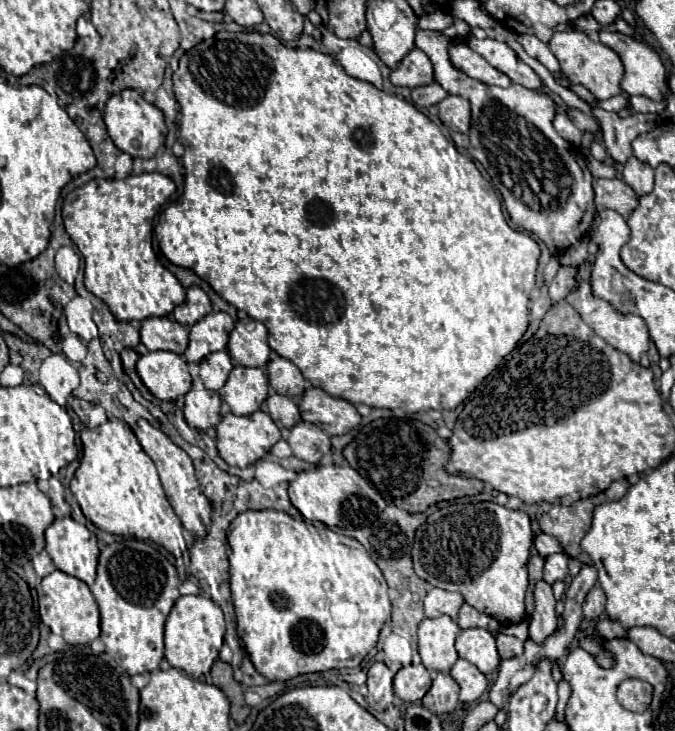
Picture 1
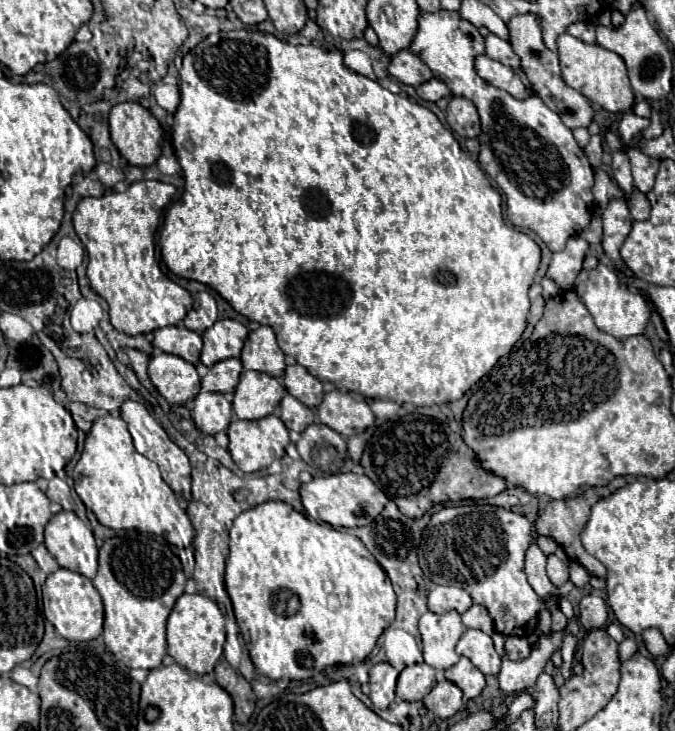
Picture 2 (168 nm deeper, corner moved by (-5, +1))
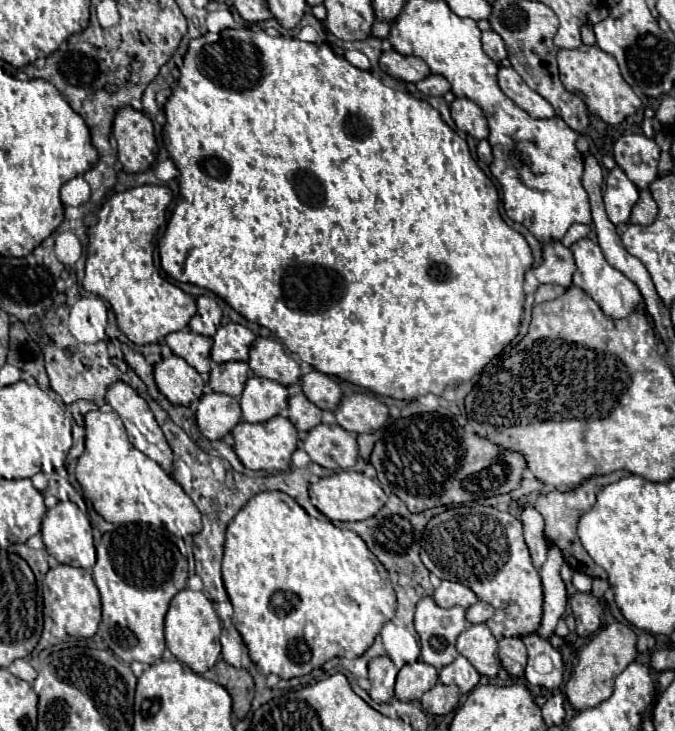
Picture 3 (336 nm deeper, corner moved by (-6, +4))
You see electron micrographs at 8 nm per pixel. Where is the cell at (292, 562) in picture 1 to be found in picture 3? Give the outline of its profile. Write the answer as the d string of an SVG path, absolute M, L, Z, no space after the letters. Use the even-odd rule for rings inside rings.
M282 491L254 495L228 523L221 570L226 593L236 611L232 623L244 639L250 659L264 675L274 673L282 679L292 679L308 675L334 657L356 659L366 653L374 637L396 613L394 587L378 571L374 553L360 535L310 517Z

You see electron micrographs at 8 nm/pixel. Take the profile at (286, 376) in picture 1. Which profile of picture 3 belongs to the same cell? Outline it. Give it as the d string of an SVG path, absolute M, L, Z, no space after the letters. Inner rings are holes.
M310 371L306 375L300 377L300 387L304 391L304 395L320 409L326 409L326 411L334 411L340 397L342 397L342 391L338 387L338 383L320 373L320 371Z

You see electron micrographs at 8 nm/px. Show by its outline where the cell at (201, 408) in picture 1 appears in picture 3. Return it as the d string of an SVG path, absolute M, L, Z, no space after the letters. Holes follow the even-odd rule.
M224 393L202 395L198 403L196 419L198 419L200 433L204 437L208 437L210 441L222 439L240 421L238 399Z

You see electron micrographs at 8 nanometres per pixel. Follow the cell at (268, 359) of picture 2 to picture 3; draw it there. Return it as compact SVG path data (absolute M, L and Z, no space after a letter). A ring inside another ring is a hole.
M256 337L254 339L254 343L250 347L248 365L256 375L278 381L282 385L298 383L298 379L300 379L298 361L274 337Z

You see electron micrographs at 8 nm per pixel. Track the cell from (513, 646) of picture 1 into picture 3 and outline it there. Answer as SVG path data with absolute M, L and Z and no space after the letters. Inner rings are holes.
M506 637L498 643L498 657L502 667L512 677L522 677L526 667L526 645L520 637Z

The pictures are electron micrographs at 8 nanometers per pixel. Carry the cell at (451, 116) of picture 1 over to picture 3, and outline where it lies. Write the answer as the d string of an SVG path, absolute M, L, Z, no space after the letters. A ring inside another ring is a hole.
M454 99L450 103L450 115L460 131L476 139L488 137L488 125L482 109L470 99Z

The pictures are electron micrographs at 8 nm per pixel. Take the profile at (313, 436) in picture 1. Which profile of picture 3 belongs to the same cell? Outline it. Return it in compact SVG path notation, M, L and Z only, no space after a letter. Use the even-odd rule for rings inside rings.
M320 423L308 431L302 445L314 463L332 471L344 471L356 463L356 439L340 425Z

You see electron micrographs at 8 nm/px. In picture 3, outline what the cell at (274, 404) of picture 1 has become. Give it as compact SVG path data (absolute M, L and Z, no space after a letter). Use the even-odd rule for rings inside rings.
M296 393L288 399L288 419L300 431L310 431L320 423L320 409L306 399L304 393Z

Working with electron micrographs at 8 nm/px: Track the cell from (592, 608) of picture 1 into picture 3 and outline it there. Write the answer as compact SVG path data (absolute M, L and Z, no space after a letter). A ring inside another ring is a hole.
M576 593L570 599L570 607L576 617L576 633L580 637L588 637L602 627L602 607L598 597L592 593Z

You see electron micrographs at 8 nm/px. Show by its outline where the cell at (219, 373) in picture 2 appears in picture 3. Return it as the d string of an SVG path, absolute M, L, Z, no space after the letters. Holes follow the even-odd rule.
M230 361L230 363L212 363L208 385L216 393L226 393L238 397L248 379L248 363Z

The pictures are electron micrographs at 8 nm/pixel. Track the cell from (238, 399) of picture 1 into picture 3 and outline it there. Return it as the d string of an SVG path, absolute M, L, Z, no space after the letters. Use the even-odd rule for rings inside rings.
M250 377L240 397L242 419L248 423L262 423L286 409L288 391L284 385L264 377Z

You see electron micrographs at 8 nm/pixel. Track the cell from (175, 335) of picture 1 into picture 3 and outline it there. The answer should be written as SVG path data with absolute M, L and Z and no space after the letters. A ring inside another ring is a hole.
M182 329L168 333L164 341L174 355L186 359L198 373L210 371L210 347L212 347L210 337L192 333L190 329Z

